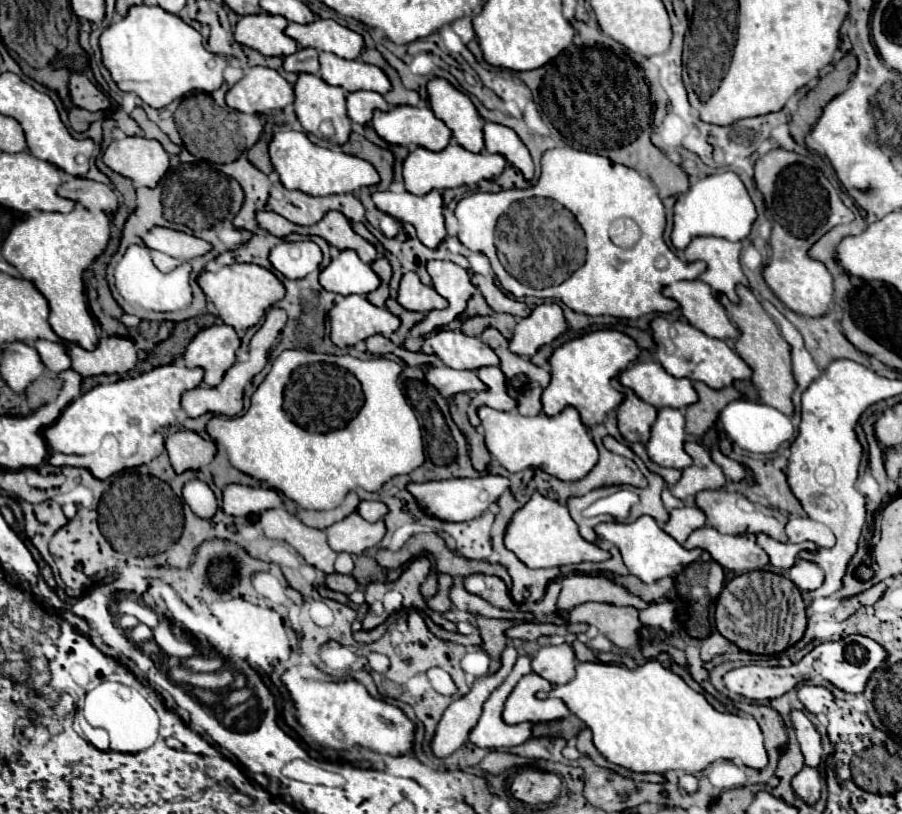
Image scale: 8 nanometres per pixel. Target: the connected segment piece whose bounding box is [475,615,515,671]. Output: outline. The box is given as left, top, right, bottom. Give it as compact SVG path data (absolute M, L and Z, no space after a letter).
M475 615L475 623L477 623L477 629L479 629L481 639L483 639L481 649L491 657L491 671L495 671L499 667L499 655L507 645L507 639L503 633L505 633L505 629L513 627L515 621L487 619L481 615Z

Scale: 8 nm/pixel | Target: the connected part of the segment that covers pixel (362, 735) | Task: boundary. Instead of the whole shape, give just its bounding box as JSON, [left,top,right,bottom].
[289,681,415,755]

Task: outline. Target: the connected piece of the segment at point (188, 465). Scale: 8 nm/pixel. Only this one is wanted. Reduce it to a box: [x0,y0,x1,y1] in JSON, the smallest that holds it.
[165,429,215,473]

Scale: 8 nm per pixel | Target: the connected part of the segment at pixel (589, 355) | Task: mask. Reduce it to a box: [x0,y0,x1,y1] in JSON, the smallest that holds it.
[541,329,639,427]

